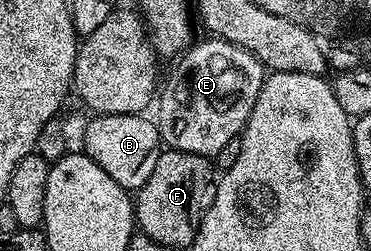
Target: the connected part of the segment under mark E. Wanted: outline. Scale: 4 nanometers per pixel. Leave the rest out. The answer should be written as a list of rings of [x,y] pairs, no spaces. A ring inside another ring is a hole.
[[[204,38],[208,39],[202,40],[201,43],[193,42],[188,50],[171,64],[173,67],[169,69],[168,76],[165,79],[163,76],[162,86],[158,91],[158,103],[160,99],[158,126],[161,140],[171,150],[216,157],[219,151],[227,149],[228,142],[232,138],[233,142],[243,132],[250,113],[258,101],[258,93],[266,78],[266,69],[260,64],[258,57],[254,57],[254,53],[225,39]]]

